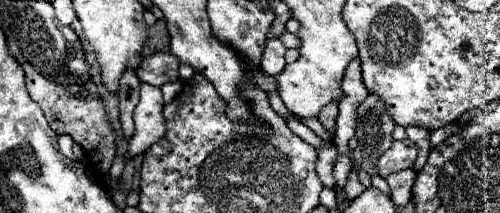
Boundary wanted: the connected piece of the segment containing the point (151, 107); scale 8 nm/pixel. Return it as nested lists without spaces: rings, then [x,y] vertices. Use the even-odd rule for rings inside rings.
[[[140,83],[140,103],[134,109],[136,133],[130,141],[130,155],[144,153],[150,145],[160,141],[166,133],[166,123],[162,117],[162,91],[158,87]]]

